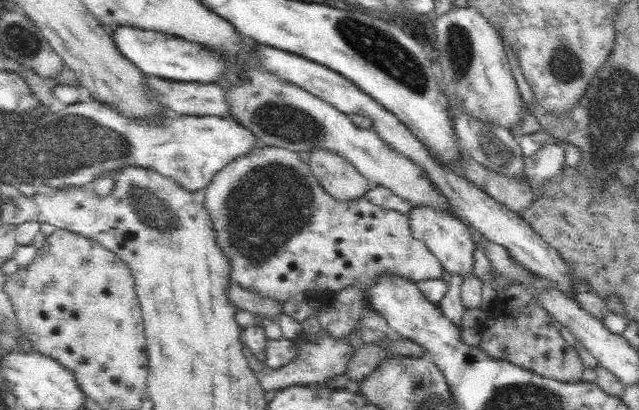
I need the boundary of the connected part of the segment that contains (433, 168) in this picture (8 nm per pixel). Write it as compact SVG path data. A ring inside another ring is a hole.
M259 46L259 48L265 58L265 64L280 77L305 88L307 92L348 117L358 114L362 118L367 118L371 122L371 131L382 140L383 144L392 152L409 160L416 169L420 170L422 179L428 181L431 188L445 200L445 204L461 219L464 219L475 233L481 235L483 240L507 248L510 256L516 257L524 268L532 270L536 275L558 279L560 285L566 287L565 293L574 293L573 282L565 272L565 262L561 261L559 254L536 234L536 231L518 212L492 197L478 183L471 182L456 167L442 161L422 139L418 138L414 131L410 130L406 123L387 110L386 106L371 98L360 87L357 87L356 83L326 66L318 65L316 62L291 53L270 49L270 47Z

